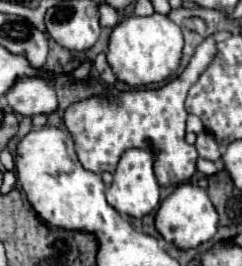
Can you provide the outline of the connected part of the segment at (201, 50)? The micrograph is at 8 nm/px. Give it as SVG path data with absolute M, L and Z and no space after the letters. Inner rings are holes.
M208 36L194 52L186 70L158 90L128 90L104 96L90 96L70 104L64 112L64 124L74 138L74 148L80 164L94 172L114 172L120 156L130 148L148 150L154 158L154 174L160 186L176 186L196 174L198 152L184 140L186 116L184 100L190 86L200 78L216 56L216 40Z

